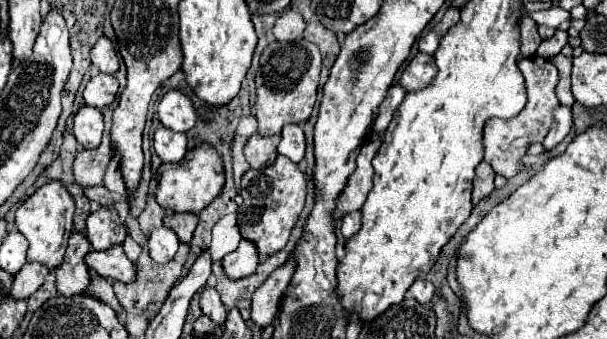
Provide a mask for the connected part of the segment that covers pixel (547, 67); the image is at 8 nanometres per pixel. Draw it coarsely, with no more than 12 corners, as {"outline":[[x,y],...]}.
{"outline":[[518,59],[528,103],[514,119],[488,119],[484,161],[512,179],[528,145],[544,141],[558,69]]}

